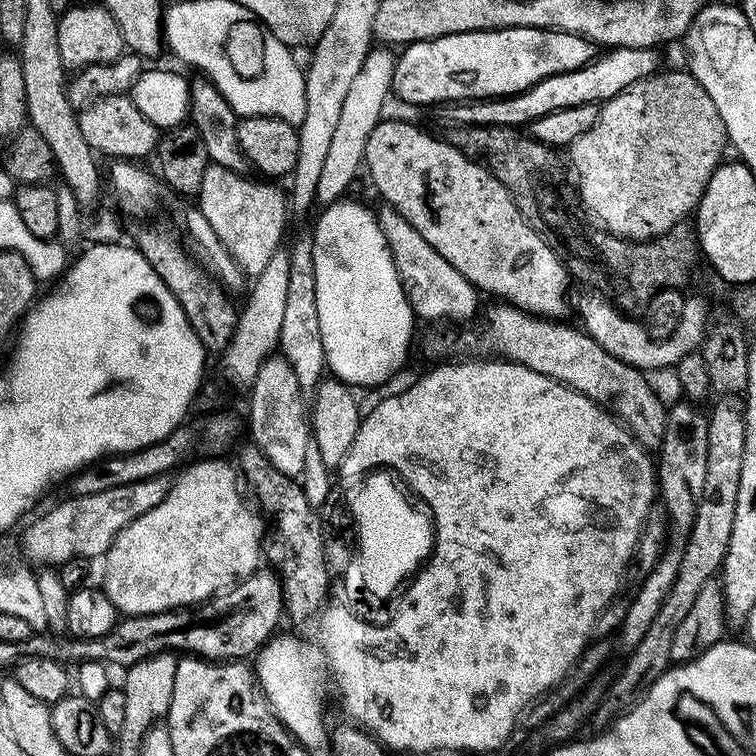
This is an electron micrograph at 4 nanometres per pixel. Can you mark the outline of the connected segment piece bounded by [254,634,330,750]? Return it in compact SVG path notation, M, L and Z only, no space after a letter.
M273 635L255 657L254 671L264 697L288 733L302 745L315 750L329 743L330 732L324 729L324 700L312 689L312 664L304 660L304 644L296 636Z

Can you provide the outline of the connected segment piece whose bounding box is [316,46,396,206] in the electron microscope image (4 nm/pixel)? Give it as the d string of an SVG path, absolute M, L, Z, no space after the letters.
M373 47L350 85L318 180L316 202L319 205L327 206L341 199L347 193L345 191L355 178L358 168L361 169L366 142L380 123L386 98L391 93L395 57L395 53L387 47Z

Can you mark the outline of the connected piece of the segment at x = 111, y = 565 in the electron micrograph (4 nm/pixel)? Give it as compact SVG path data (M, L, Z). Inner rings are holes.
M204 460L201 464L196 464L193 468L186 469L185 472L181 474L180 481L174 484L174 486L169 487L168 492L162 498L162 502L158 502L158 506L154 506L146 514L142 514L138 517L134 526L129 526L121 530L120 535L116 537L116 543L111 544L102 557L103 563L105 562L102 590L112 599L112 604L116 607L117 613L123 614L125 617L148 616L157 615L159 612L187 608L189 606L200 606L204 604L205 601L211 600L211 598L217 594L232 588L234 584L241 581L245 576L251 575L252 572L255 572L256 569L261 567L262 536L260 540L260 524L252 517L251 510L240 501L240 492L236 489L238 474L233 468L233 465L231 463L228 464L223 464L220 460Z

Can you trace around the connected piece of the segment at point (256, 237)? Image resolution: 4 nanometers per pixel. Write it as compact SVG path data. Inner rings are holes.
M209 163L206 174L202 174L202 186L198 193L198 210L206 218L206 222L210 222L210 226L214 226L214 234L218 234L218 238L222 242L222 246L226 246L226 250L234 258L234 262L238 262L240 269L249 277L255 278L262 274L262 270L266 268L267 262L274 254L282 248L280 239L284 236L284 218L286 220L286 196L285 193L279 192L276 188L271 188L271 183L261 182L259 179L247 180L247 175L231 172L222 166Z

